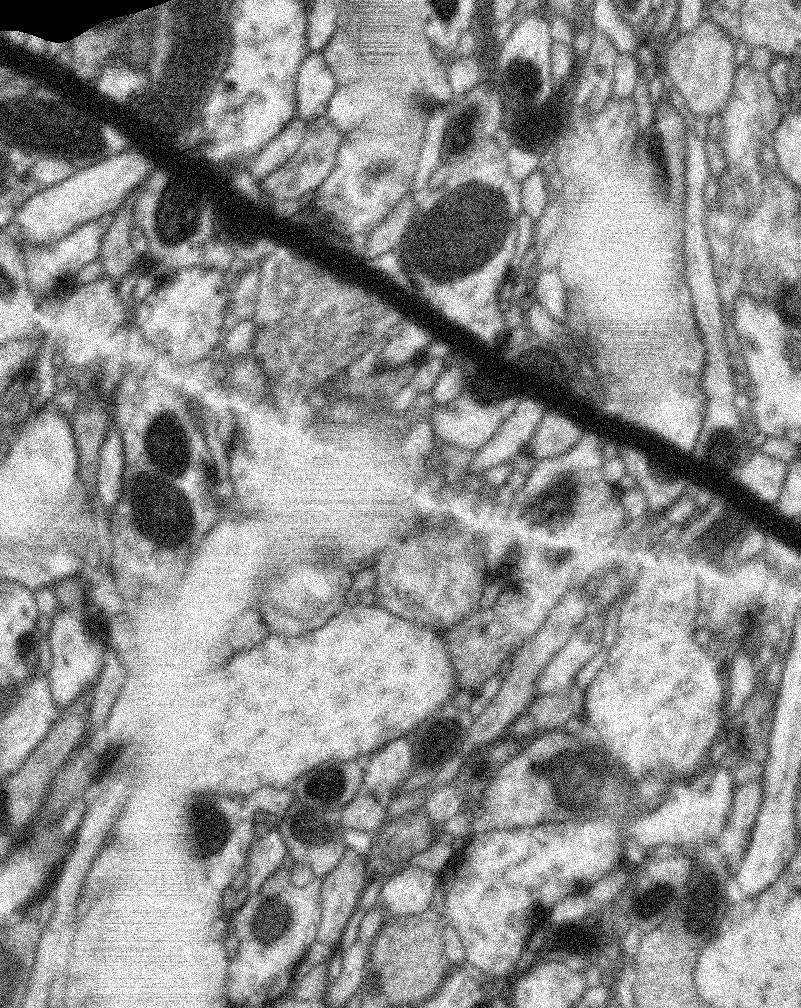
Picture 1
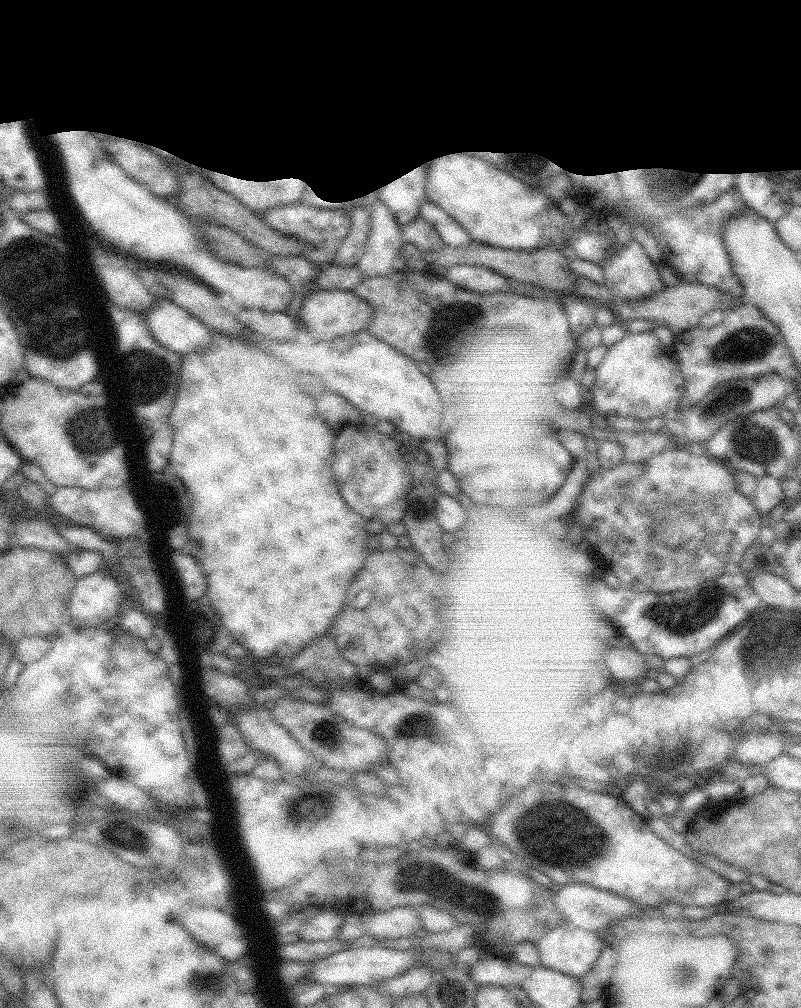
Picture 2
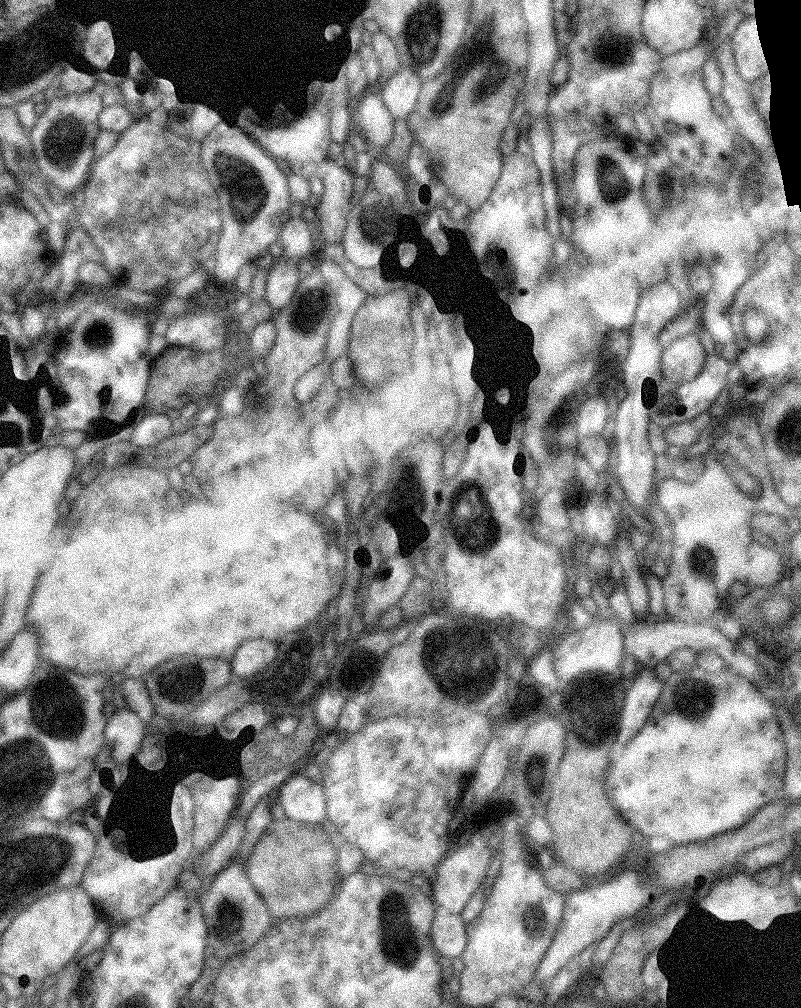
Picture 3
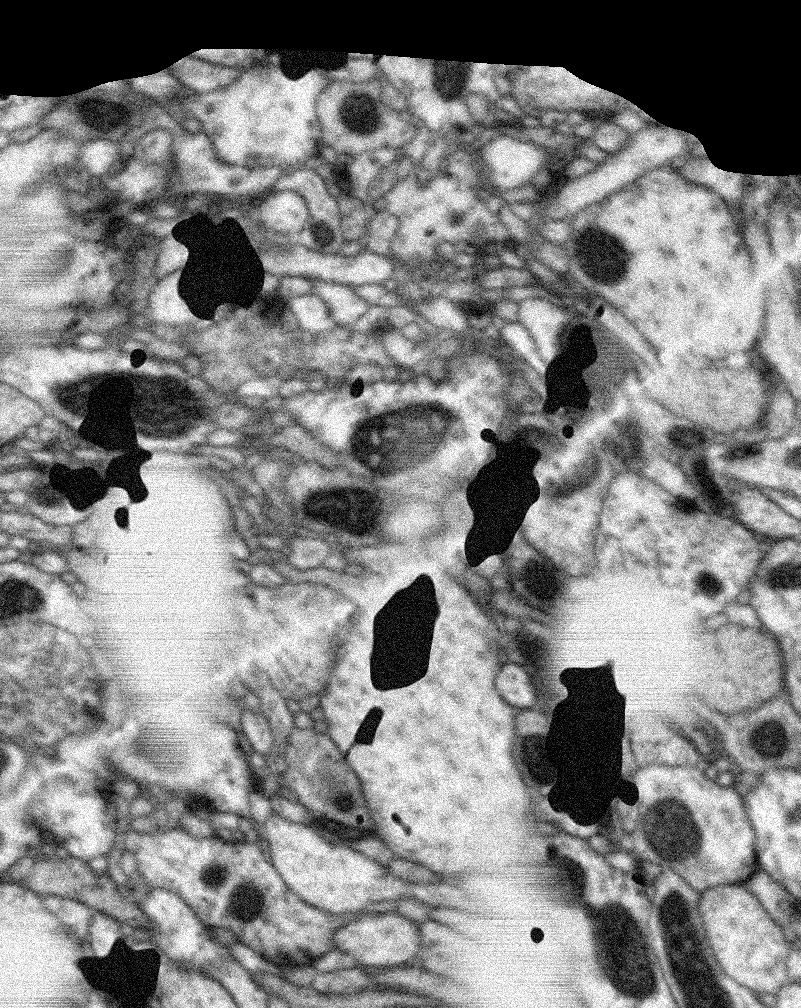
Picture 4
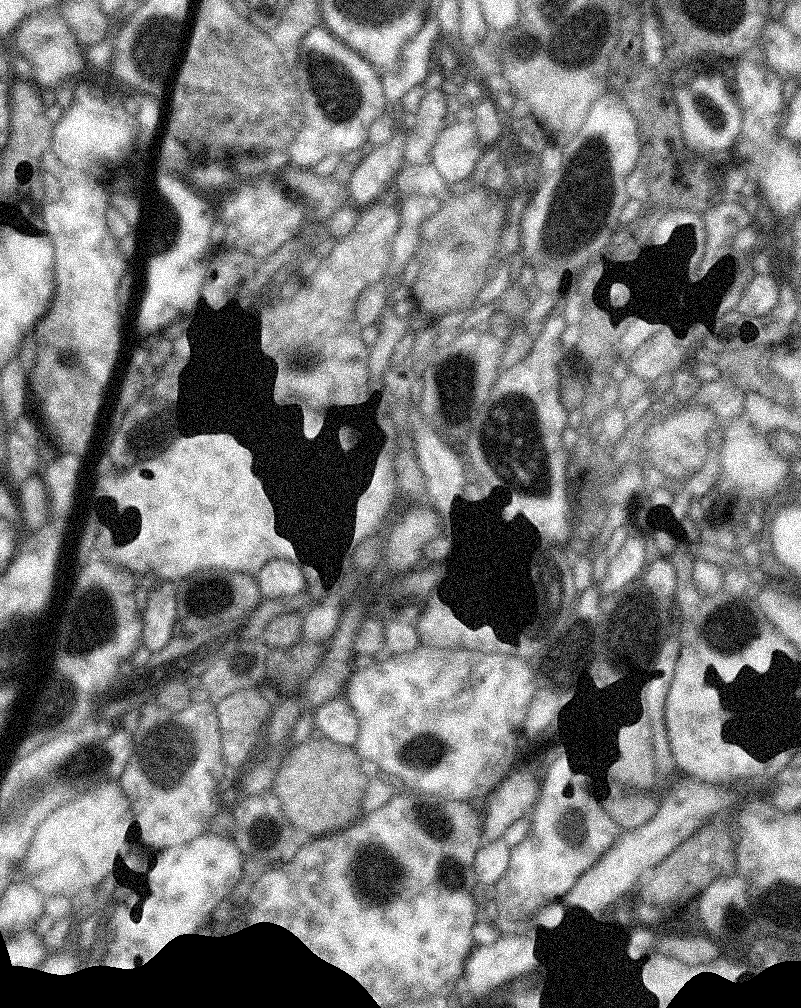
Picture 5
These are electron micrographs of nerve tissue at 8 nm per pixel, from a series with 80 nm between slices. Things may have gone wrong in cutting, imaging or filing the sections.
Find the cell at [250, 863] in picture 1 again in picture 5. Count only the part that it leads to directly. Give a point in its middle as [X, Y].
[161, 612]

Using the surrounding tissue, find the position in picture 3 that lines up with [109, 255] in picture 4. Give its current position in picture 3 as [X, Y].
[630, 230]

